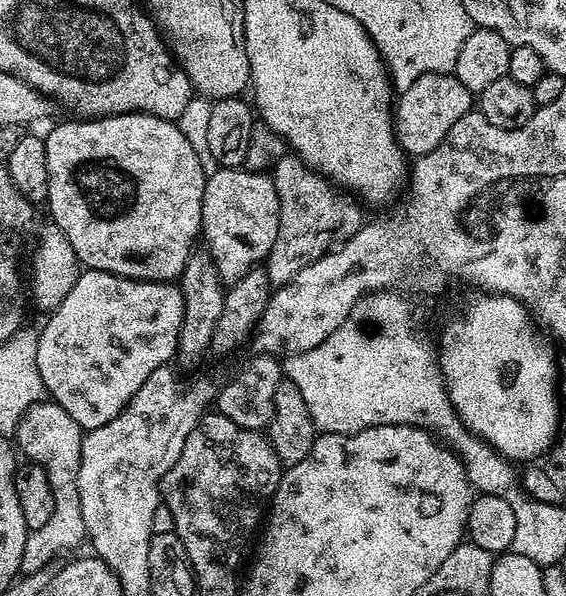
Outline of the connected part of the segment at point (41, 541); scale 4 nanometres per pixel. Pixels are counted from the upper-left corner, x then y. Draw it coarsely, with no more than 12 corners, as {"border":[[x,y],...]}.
{"border":[[53,399],[20,419],[23,458],[48,471],[54,510],[26,534],[23,574],[87,540],[84,431]]}

